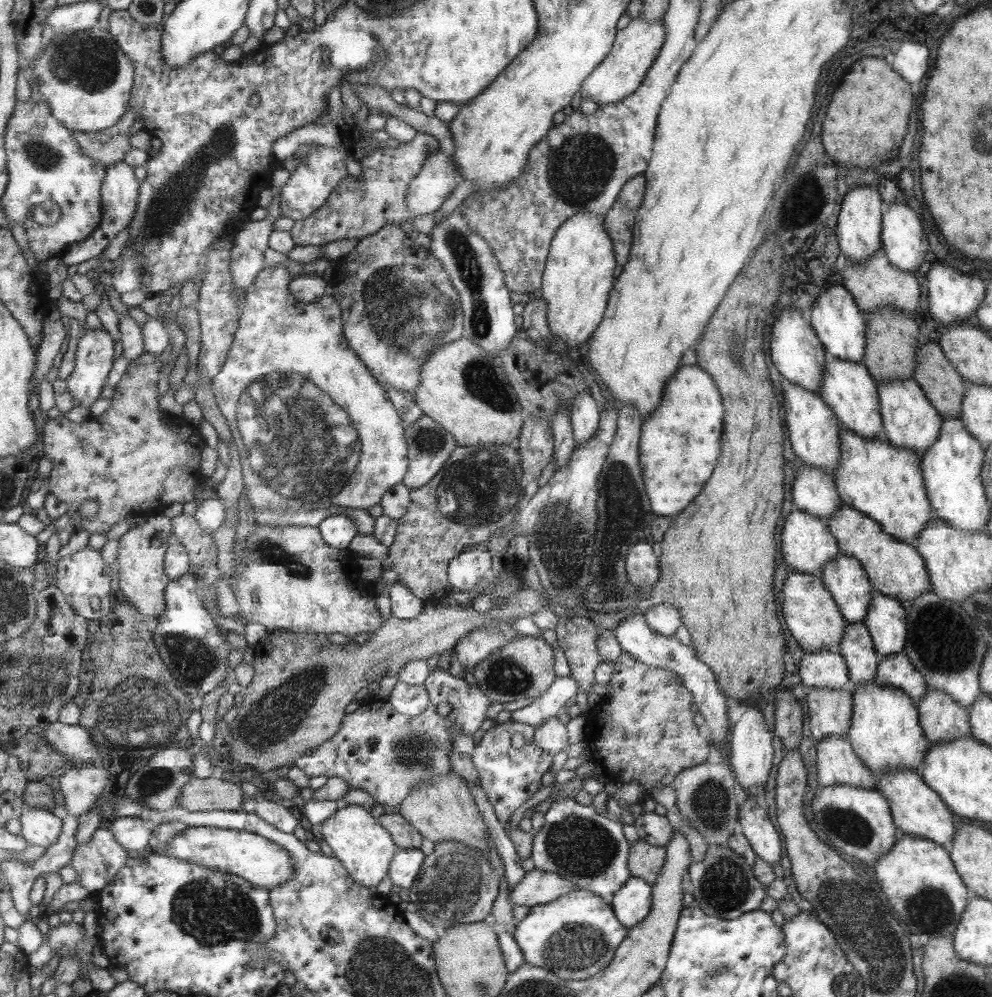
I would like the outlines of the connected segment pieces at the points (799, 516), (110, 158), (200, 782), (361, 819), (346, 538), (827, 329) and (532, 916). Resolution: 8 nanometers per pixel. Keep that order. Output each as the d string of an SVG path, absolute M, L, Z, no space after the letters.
M799 510L793 511L785 520L779 546L782 559L791 570L818 577L821 576L825 563L831 562L839 553L839 544L828 530L827 521L821 521L815 515L805 514Z
M136 127L130 129L127 134L112 136L110 141L99 142L89 137L88 133L74 131L77 146L87 154L89 158L95 158L103 167L124 161L124 156L131 150L129 136L133 135Z
M193 777L182 793L179 806L191 812L241 810L245 798L241 783L213 777Z
M342 805L335 816L322 823L323 839L329 844L334 856L344 862L352 877L363 886L377 886L390 872L390 866L400 847L392 834L363 806Z
M334 514L325 518L320 522L318 528L325 543L335 550L347 551L349 544L353 542L353 538L360 534L359 527L353 522L353 518L344 514Z
M835 282L831 283L829 290L824 290L810 309L810 321L817 338L824 343L824 349L832 358L839 358L843 361L862 363L864 350L867 344L865 338L865 325L863 316L856 306L856 301L849 294L849 291Z
M575 888L572 890L572 892L561 895L559 898L557 898L556 901L549 902L549 904L530 907L529 912L526 914L526 917L516 924L515 932L513 933L513 935L517 939L517 942L521 947L527 963L532 964L533 966L544 968L545 970L550 970L559 978L573 981L585 980L586 978L592 977L594 974L600 973L603 969L607 968L607 966L610 965L612 958L615 956L616 949L619 948L620 942L623 941L626 937L625 932L627 932L627 930L625 930L625 926L616 917L611 903L606 903L604 899L600 897L600 895L593 894L588 890Z

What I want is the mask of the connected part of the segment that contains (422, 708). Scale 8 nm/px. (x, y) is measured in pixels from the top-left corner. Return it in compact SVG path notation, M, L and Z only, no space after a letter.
M397 682L387 700L399 712L400 717L419 718L431 705L430 692L423 684Z

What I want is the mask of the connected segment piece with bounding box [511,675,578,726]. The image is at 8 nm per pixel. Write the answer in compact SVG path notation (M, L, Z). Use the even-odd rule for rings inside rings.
M571 676L557 677L549 690L529 705L511 712L511 720L537 726L557 716L563 704L578 693L577 681Z

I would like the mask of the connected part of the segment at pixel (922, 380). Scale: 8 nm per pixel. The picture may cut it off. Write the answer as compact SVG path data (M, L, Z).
M933 342L916 349L916 372L913 380L928 395L940 417L959 419L967 389L965 380Z

